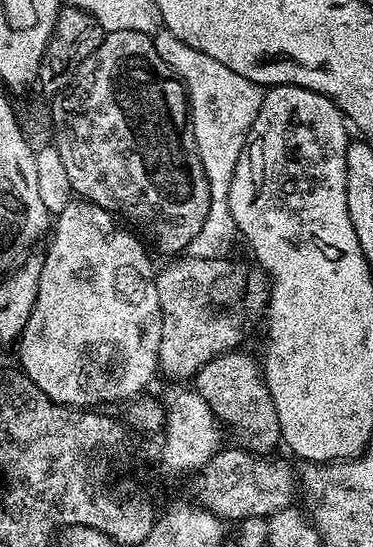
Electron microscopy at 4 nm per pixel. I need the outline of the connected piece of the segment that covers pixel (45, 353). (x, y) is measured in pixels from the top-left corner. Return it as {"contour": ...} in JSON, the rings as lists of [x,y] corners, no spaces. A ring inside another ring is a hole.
{"contour":[[[81,198],[70,200],[68,206],[64,206],[62,213],[53,221],[52,235],[49,240],[50,245],[44,248],[44,266],[40,274],[38,297],[34,299],[34,309],[30,311],[28,322],[16,342],[18,360],[22,363],[19,364],[21,371],[25,372],[26,377],[32,382],[36,382],[36,386],[40,386],[40,390],[44,390],[44,394],[48,394],[57,404],[69,404],[71,408],[90,410],[95,406],[106,406],[102,404],[114,404],[117,400],[130,402],[141,397],[145,393],[142,391],[149,386],[154,372],[156,376],[159,371],[158,347],[162,333],[162,311],[160,310],[158,291],[154,281],[156,264],[150,261],[150,256],[146,253],[148,251],[147,245],[129,227],[119,223],[111,213]]]}

